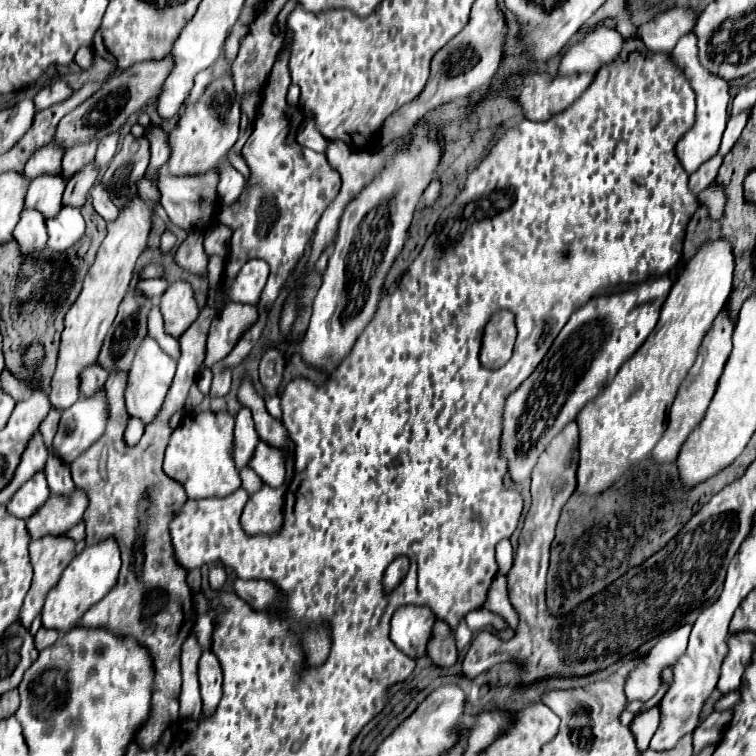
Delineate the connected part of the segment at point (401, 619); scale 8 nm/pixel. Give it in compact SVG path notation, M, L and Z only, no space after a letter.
M402 605L390 621L390 639L408 657L426 655L426 643L432 631L434 613L424 605Z

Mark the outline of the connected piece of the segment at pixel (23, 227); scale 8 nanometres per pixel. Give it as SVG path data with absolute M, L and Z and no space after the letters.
M22 211L22 219L14 229L14 239L18 241L18 247L24 255L30 251L38 249L42 251L48 241L48 231L46 231L46 219L38 211Z

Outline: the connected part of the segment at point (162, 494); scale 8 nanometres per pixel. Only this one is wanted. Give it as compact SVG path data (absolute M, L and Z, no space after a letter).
M204 307L198 319L178 339L180 357L176 361L178 367L170 391L160 413L152 423L146 425L142 439L132 447L124 441L128 419L124 391L128 385L128 371L114 371L108 375L106 391L112 405L112 421L108 421L104 437L100 437L100 441L96 441L72 463L74 483L84 485L90 497L90 505L84 513L86 543L90 545L114 535L122 551L122 573L118 577L118 585L98 605L84 613L80 625L108 627L118 635L134 635L142 645L152 649L156 661L156 697L152 697L152 721L148 721L148 725L144 725L140 731L140 737L136 737L136 743L142 749L152 749L160 741L166 727L178 719L178 697L182 687L182 665L178 659L182 653L182 643L192 633L196 621L196 613L192 609L192 591L186 581L188 569L176 561L170 537L170 523L184 507L188 495L178 481L172 481L164 473L162 461L172 435L170 417L178 409L184 409L188 387L200 373L206 355L206 335L216 314L216 310Z

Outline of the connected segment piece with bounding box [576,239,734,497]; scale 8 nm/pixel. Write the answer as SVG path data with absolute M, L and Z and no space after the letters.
M724 239L702 245L672 285L670 295L662 305L660 319L644 345L620 367L614 381L578 413L580 461L576 471L576 493L586 497L604 493L628 469L652 453L666 429L668 409L676 399L678 387L690 371L698 347L706 337L704 333L710 331L716 315L728 301L732 271L732 247Z

